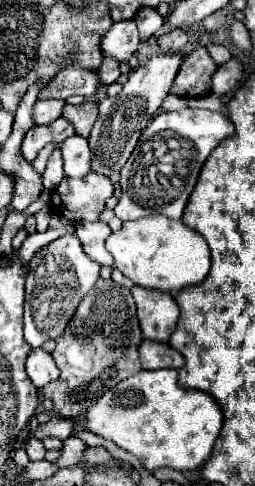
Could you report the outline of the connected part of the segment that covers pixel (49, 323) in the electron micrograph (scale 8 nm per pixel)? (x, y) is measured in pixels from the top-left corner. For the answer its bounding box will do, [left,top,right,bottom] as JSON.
[24,236,100,348]

